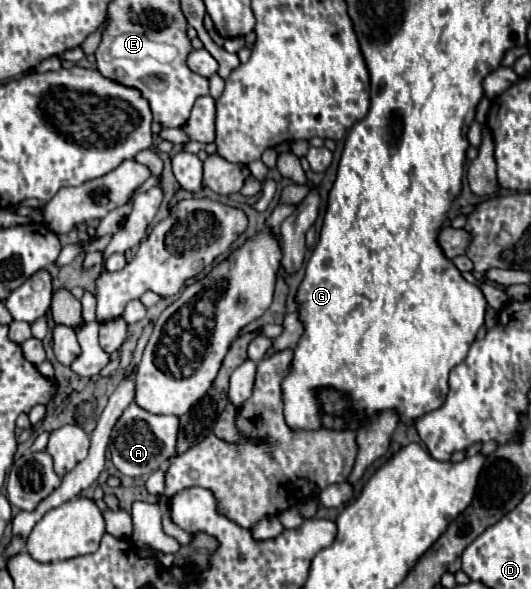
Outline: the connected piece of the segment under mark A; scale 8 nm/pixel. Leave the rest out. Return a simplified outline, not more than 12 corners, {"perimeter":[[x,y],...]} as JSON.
{"perimeter":[[131,403],[111,433],[113,465],[149,475],[177,453],[179,417]]}

